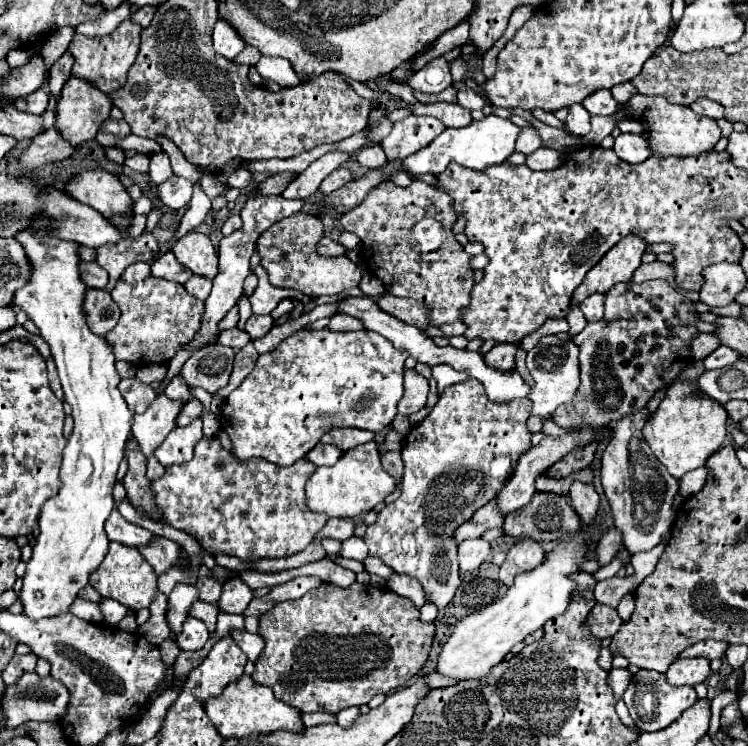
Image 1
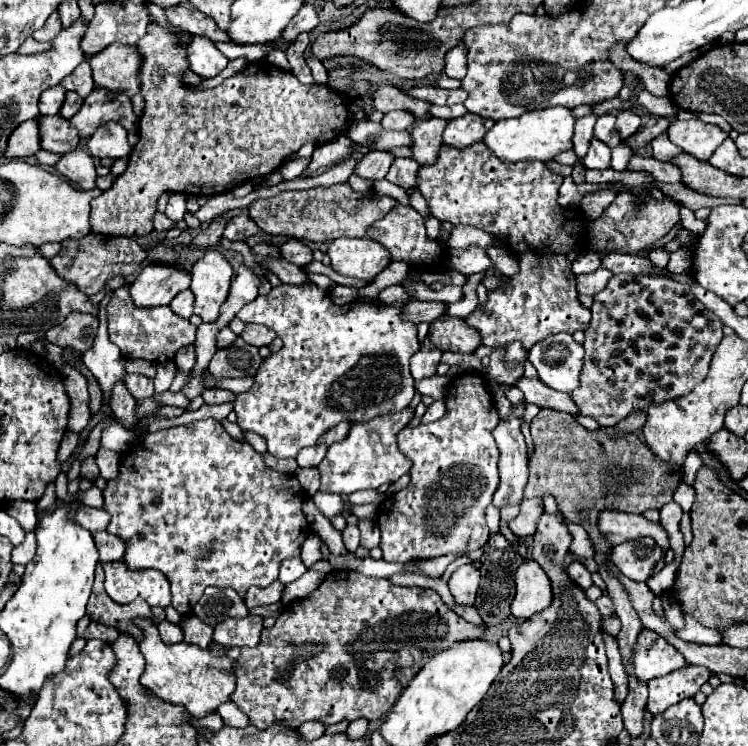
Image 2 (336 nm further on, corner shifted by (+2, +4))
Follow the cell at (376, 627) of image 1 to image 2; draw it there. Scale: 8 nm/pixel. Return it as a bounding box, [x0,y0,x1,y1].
[230,570,482,730]

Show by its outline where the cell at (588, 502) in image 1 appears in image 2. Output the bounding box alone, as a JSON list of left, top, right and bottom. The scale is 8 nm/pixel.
[600,512,670,550]

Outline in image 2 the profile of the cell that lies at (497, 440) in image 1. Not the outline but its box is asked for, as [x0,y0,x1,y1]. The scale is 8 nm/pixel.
[378,374,498,562]

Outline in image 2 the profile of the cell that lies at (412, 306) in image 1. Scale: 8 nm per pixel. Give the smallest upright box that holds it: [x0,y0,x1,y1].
[430,316,482,354]

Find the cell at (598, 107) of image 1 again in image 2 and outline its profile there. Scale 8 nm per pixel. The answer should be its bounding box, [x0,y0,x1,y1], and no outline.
[594,114,622,148]

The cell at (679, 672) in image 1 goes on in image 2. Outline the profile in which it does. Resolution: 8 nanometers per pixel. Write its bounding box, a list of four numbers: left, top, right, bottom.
[646,666,710,716]

